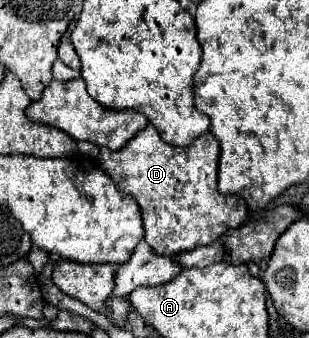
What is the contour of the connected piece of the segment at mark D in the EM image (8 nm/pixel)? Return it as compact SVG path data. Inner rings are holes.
M146 125L136 137L132 137L120 151L100 149L98 165L112 177L112 181L118 185L122 193L130 193L142 211L144 219L144 241L150 245L150 249L158 255L176 255L180 251L188 251L198 245L210 245L220 235L224 235L228 229L240 227L248 217L248 205L244 199L238 199L236 195L222 195L216 187L216 167L218 167L218 151L216 139L212 133L200 135L192 145L188 147L174 147L164 143L158 137L158 131L154 125Z

